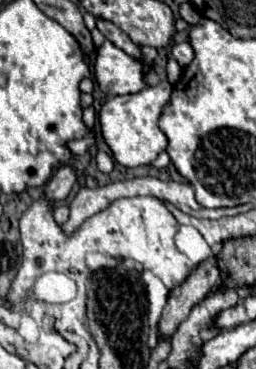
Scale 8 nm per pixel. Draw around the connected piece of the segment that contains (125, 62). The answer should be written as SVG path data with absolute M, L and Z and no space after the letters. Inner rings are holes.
M105 40L97 50L95 78L107 94L137 94L147 88L147 66Z

